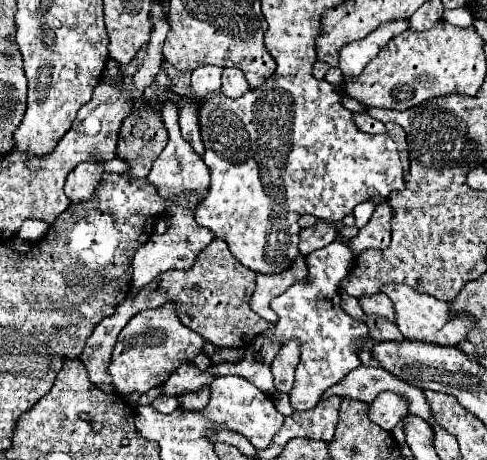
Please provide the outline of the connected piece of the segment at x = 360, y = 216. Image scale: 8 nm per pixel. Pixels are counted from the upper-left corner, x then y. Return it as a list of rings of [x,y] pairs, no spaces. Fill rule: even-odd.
[[[363,201],[363,203],[359,203],[359,207],[355,207],[353,215],[355,215],[355,221],[357,221],[355,225],[357,225],[359,229],[367,225],[367,221],[369,221],[371,215],[373,215],[373,209],[375,209],[375,205],[369,203],[369,201]]]

